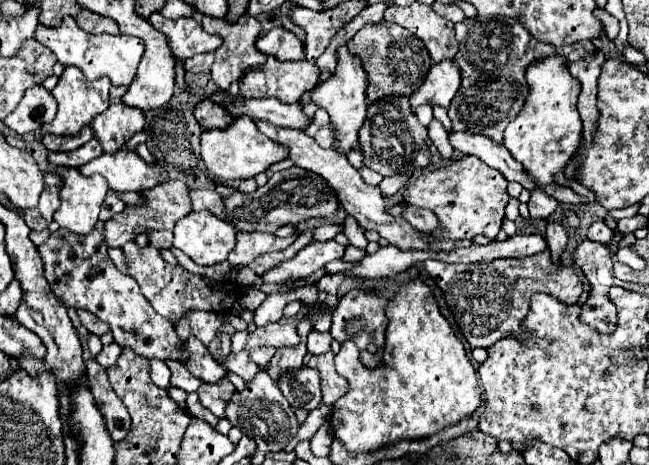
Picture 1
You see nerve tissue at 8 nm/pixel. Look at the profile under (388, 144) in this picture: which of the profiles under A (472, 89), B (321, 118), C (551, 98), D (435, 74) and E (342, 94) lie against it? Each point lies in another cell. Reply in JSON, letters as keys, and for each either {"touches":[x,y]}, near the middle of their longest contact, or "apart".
{"A":"apart","B":"apart","C":"apart","D":{"touches":[410,104]},"E":{"touches":[362,126]}}

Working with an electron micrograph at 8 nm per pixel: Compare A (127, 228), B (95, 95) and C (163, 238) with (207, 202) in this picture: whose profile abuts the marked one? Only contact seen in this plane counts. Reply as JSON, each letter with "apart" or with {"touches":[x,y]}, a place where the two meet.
{"A":{"touches":[191,200]},"B":"apart","C":"apart"}

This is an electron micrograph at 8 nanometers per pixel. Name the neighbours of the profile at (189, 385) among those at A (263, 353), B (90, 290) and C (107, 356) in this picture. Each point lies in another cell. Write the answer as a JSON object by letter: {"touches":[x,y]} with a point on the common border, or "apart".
{"A":"apart","B":{"touches":[174,360]},"C":"apart"}

